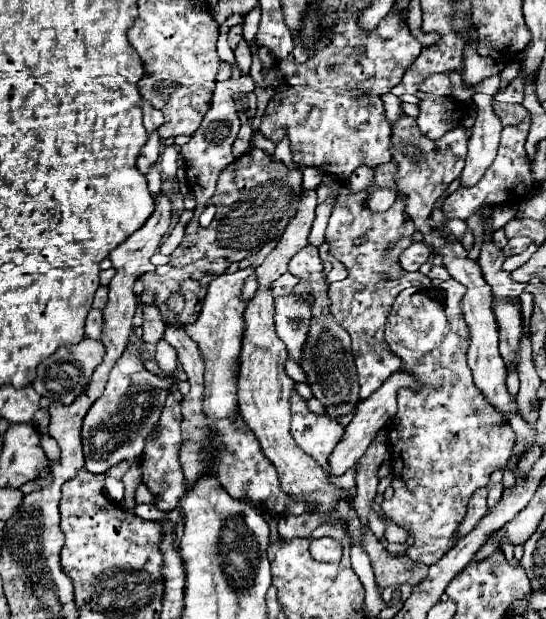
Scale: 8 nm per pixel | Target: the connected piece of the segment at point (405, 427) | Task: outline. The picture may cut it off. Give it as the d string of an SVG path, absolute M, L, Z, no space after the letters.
M455 279L439 281L431 287L411 287L397 297L385 325L385 341L391 351L401 357L401 369L413 373L415 377L423 377L425 385L419 391L401 389L397 395L399 411L389 425L393 463L391 485L395 495L391 501L383 501L381 507L393 523L403 527L407 535L415 539L405 553L413 561L425 565L437 563L453 547L453 531L465 517L467 501L479 487L487 485L489 475L495 469L505 467L515 443L515 433L511 427L503 427L503 423L499 423L499 415L487 407L487 399L483 399L483 393L479 387L475 387L471 369L467 365L469 329L461 311L463 295L465 287L455 283Z

